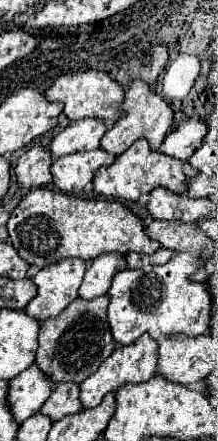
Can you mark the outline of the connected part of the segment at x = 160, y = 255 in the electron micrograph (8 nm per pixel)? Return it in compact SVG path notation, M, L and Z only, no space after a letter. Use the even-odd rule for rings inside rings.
M159 248L155 254L151 255L145 255L145 254L140 254L141 255L141 262L138 265L137 268L140 268L145 265L163 265L167 264L173 256L175 256L175 252L171 252L171 250L167 250L167 248Z

